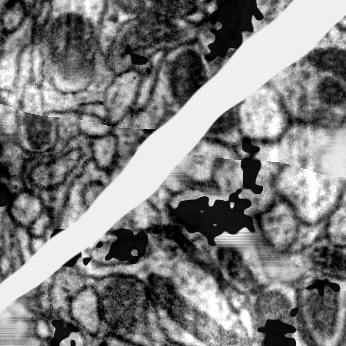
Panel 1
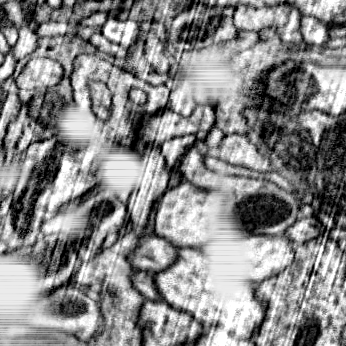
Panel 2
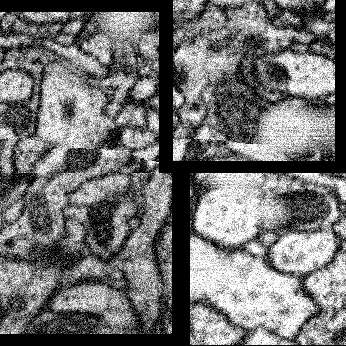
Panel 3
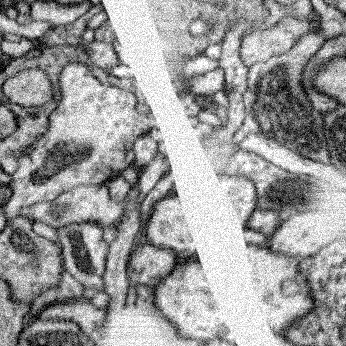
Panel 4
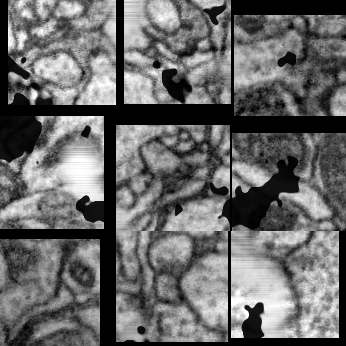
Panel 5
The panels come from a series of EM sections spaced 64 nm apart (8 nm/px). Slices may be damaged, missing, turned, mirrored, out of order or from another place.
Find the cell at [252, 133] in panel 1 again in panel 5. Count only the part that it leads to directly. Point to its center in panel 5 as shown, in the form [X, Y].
[274, 237]

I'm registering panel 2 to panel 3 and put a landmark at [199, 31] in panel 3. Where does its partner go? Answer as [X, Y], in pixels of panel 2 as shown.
[229, 44]

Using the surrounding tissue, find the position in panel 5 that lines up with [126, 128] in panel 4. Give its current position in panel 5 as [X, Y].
[132, 135]

